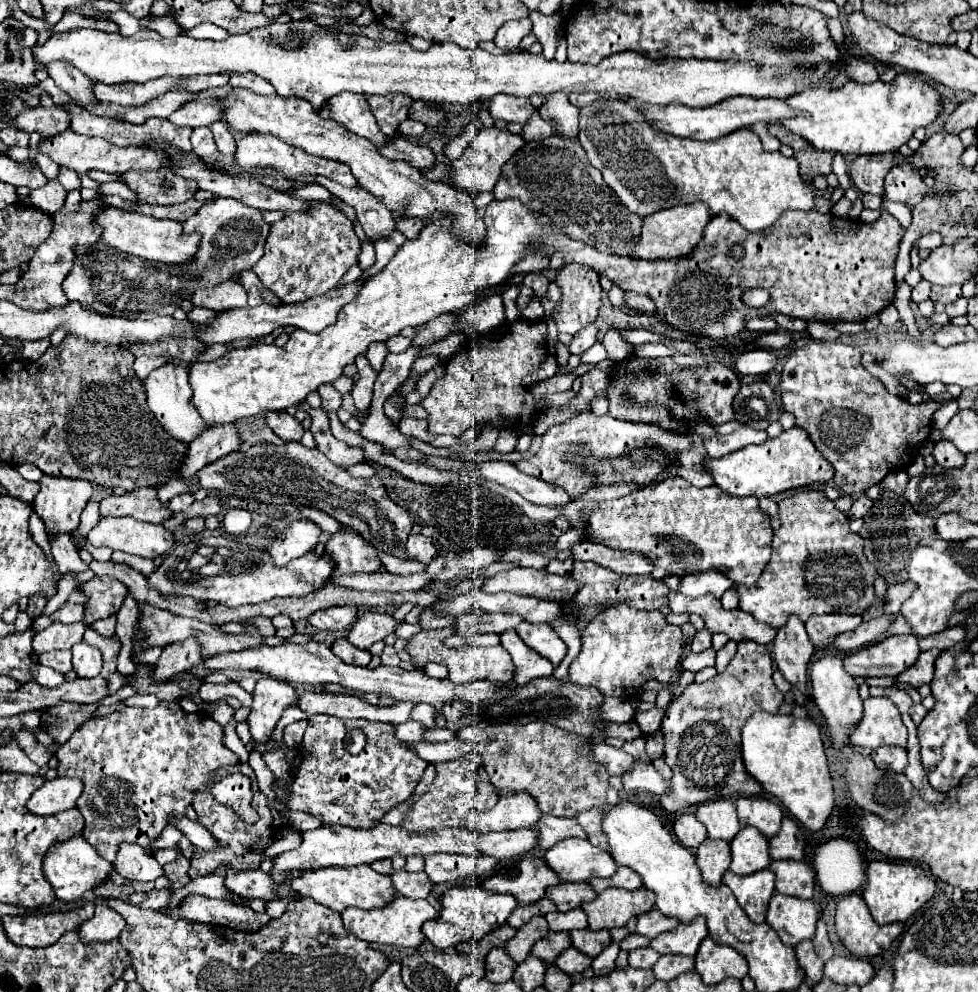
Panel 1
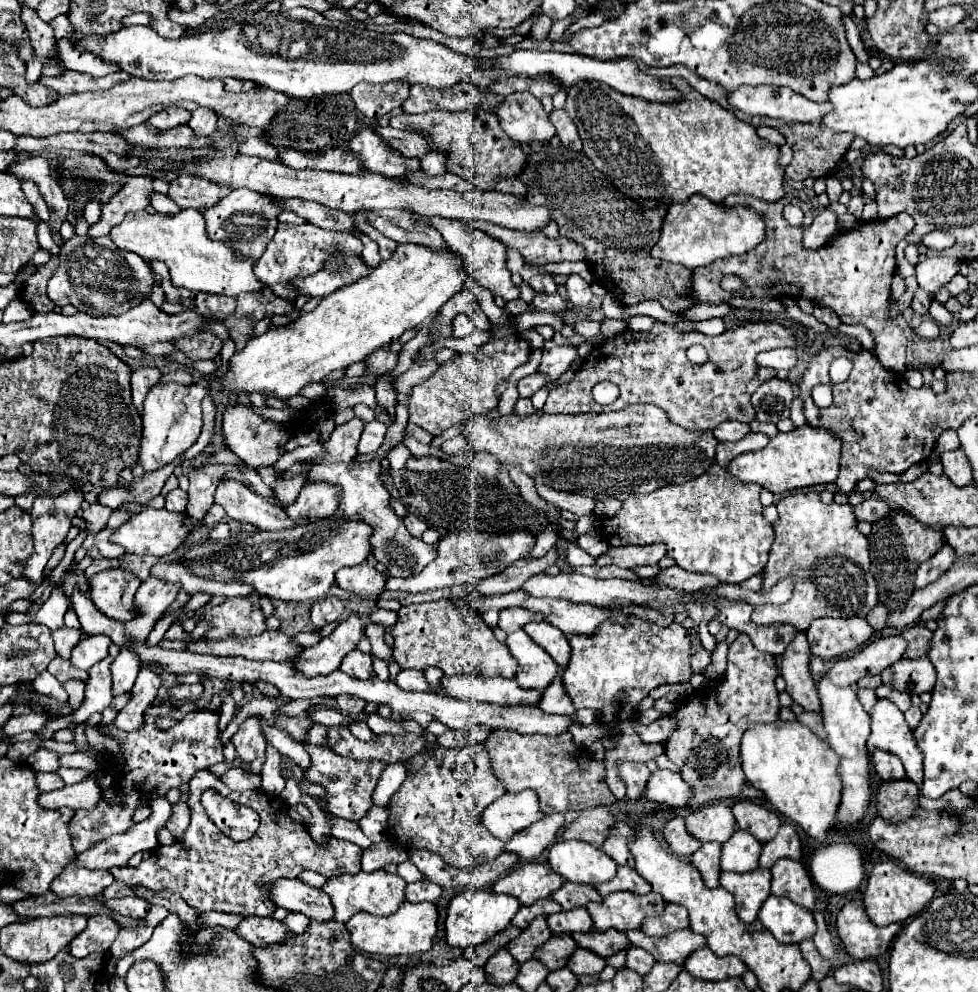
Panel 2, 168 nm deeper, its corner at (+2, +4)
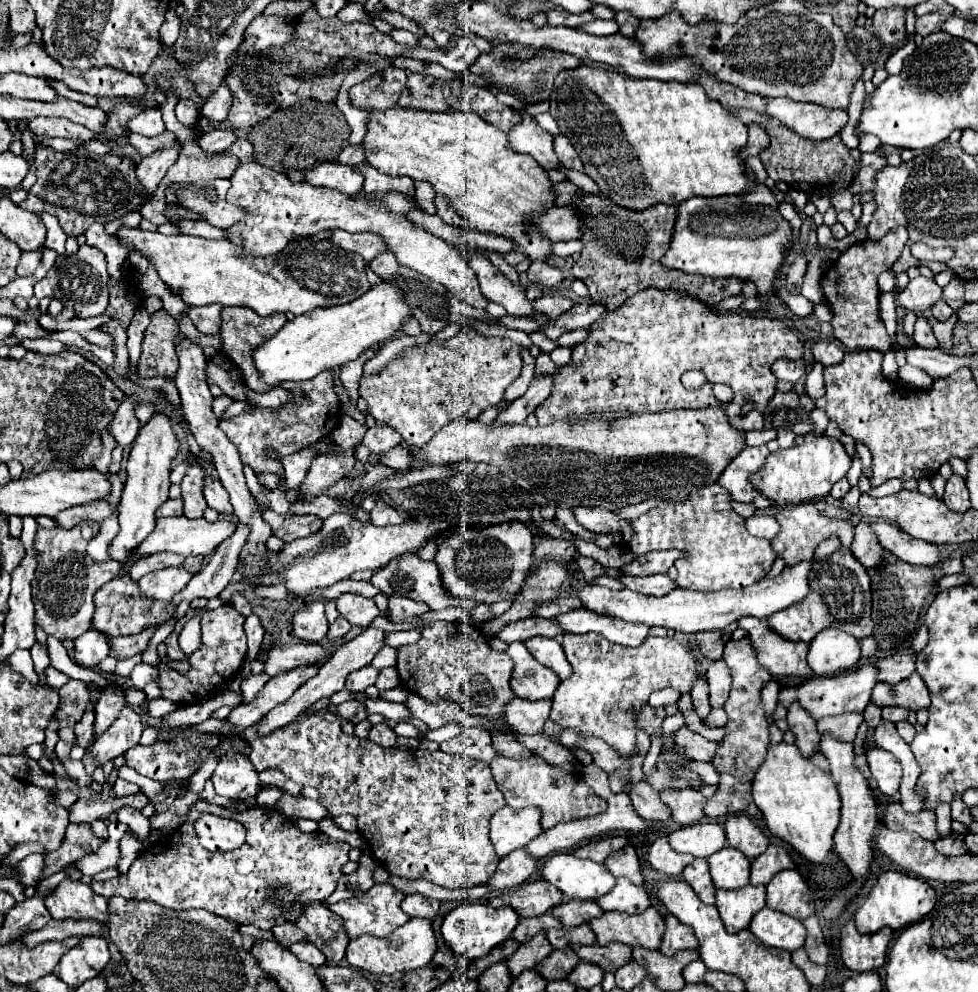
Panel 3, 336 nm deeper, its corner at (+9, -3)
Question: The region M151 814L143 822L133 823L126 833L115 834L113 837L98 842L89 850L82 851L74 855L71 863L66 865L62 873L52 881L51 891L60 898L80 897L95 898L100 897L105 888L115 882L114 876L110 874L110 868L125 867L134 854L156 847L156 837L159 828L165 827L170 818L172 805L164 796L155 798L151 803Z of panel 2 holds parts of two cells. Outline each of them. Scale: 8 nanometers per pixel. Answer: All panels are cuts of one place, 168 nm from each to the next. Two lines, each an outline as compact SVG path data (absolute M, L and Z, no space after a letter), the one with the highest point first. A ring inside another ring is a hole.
M160 796L150 803L150 807L151 814L147 820L133 823L132 827L126 833L115 834L113 837L103 840L103 842L98 842L98 845L92 846L89 850L77 853L71 859L71 863L77 867L83 867L83 869L109 871L110 868L125 867L134 854L141 853L144 850L151 851L151 849L154 849L156 847L157 831L159 828L166 826L168 818L170 818L172 805L164 796Z
M69 863L52 881L51 891L58 899L95 898L100 897L104 889L110 887L113 882L114 876L108 870L83 869Z

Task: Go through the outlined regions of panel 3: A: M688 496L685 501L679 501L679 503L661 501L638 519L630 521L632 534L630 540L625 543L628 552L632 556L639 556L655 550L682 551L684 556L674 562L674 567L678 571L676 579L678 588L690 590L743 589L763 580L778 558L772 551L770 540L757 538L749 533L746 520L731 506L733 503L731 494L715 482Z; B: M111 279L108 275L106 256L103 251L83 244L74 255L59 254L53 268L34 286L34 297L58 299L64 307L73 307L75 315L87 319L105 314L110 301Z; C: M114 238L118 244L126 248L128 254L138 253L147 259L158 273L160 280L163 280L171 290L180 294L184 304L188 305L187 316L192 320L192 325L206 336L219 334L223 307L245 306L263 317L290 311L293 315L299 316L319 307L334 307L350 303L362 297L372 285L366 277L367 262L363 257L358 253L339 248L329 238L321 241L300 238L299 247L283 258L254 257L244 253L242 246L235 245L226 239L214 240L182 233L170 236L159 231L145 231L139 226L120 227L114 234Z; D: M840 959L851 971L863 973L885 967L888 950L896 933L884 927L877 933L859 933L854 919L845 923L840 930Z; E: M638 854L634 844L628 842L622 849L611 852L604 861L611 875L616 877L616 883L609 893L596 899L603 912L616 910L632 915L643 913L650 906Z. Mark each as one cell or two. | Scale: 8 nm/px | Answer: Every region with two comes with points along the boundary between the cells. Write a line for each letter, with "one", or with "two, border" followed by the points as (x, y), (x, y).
A: one
B: one
C: two, border (223, 305), (212, 303), (188, 306)
D: one
E: two, border (616, 878), (625, 876), (635, 885), (643, 886)

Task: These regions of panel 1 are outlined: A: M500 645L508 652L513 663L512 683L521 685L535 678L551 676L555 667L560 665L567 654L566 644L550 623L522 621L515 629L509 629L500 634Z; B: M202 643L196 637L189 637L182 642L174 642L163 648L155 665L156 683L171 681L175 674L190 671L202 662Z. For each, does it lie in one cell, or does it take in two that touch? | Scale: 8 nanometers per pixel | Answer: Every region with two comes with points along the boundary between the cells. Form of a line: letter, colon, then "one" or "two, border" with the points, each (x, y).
A: two, border (515, 628), (517, 635), (527, 645), (546, 657), (555, 666)
B: one

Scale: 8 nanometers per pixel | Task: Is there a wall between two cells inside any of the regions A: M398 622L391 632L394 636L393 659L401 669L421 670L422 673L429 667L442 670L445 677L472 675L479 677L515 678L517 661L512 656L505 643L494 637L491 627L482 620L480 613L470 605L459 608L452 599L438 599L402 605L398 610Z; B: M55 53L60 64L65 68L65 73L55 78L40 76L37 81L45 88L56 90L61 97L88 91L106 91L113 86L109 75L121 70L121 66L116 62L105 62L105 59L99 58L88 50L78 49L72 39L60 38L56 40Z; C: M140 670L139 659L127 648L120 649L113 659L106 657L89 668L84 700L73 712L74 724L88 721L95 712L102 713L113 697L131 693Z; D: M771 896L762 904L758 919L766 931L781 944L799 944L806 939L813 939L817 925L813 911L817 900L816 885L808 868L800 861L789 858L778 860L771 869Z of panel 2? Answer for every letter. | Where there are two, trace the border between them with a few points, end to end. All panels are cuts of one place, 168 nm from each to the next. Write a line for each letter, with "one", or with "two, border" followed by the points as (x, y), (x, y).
A: one
B: two, border (65, 71), (72, 69), (93, 77), (108, 75)
C: two, border (113, 659), (109, 665), (111, 676), (110, 692), (113, 696)
D: two, border (771, 895), (787, 897), (812, 911)

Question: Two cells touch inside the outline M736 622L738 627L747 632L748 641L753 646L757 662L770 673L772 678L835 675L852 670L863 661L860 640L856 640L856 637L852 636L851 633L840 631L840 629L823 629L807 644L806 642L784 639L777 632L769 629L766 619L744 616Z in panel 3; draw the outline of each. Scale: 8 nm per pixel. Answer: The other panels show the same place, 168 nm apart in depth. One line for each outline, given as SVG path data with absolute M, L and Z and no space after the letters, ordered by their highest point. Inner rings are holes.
M744 616L736 622L738 627L747 632L757 662L770 673L772 678L813 675L806 658L809 652L809 645L806 642L784 639L769 629L766 619Z
M823 629L808 645L807 662L816 676L840 674L863 661L860 640L840 629Z

